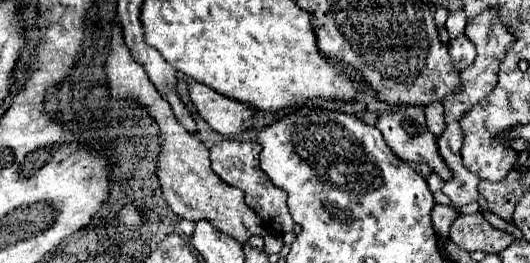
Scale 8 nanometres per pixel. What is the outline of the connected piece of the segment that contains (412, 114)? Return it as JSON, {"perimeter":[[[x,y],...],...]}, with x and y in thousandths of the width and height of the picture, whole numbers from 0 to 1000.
{"perimeter":[[[762,403],[758,418],[732,418],[721,441],[713,441],[709,456],[709,487],[725,510],[728,548],[740,563],[740,578],[766,616],[804,616],[819,654],[826,654],[834,669],[834,684],[845,684],[853,662],[842,639],[842,624],[834,616],[830,586],[826,586],[826,555],[823,555],[823,517],[808,494],[804,479],[804,441],[800,418],[789,403]]]}

